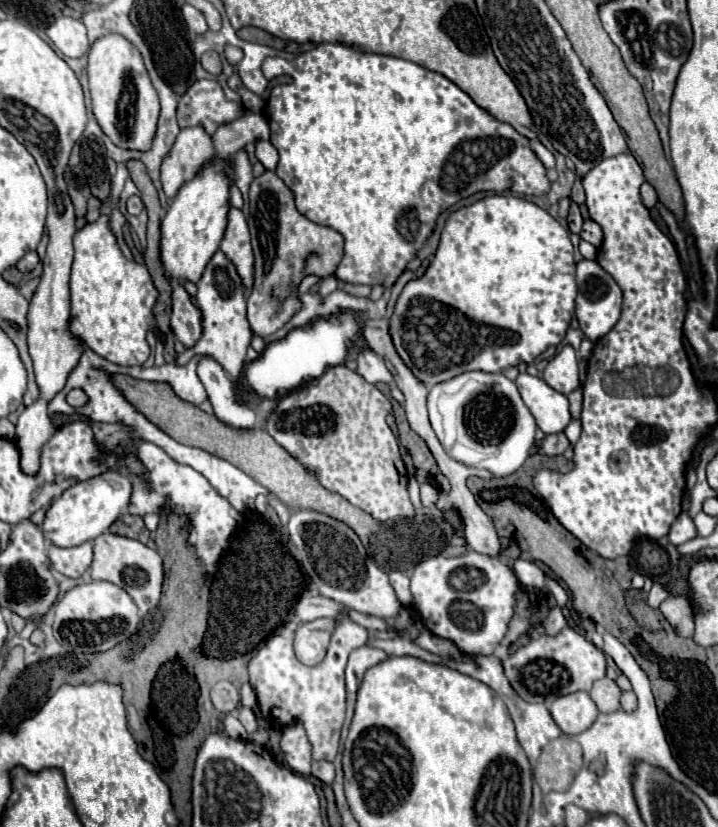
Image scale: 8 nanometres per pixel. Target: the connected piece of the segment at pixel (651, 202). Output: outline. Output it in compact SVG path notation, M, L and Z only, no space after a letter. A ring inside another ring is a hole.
M647 182L641 186L641 200L643 200L643 204L645 204L647 208L653 208L653 206L657 204L657 194L655 194L653 186L647 184Z

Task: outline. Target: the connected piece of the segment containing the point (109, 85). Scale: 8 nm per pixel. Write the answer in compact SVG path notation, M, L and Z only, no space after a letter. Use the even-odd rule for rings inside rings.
M117 34L99 38L91 46L87 74L93 114L101 130L111 138L115 146L123 150L149 150L149 144L153 144L153 136L157 130L159 98L155 88L151 86L149 74L137 48Z

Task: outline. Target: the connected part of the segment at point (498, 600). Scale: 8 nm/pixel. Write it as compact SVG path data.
M471 550L469 554L455 558L427 558L415 566L411 576L413 606L421 614L423 624L435 636L453 640L463 654L473 658L491 656L503 640L513 616L517 592L519 582L501 558L489 558Z

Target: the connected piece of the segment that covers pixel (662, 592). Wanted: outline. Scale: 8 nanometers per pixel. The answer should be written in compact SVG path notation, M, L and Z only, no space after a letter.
M655 582L655 584L653 584L653 588L651 588L651 592L649 592L647 604L649 604L651 608L659 608L659 606L661 606L661 602L663 602L663 600L667 600L667 598L671 598L671 592L667 590L667 586L665 586L665 584L661 584L661 582Z

